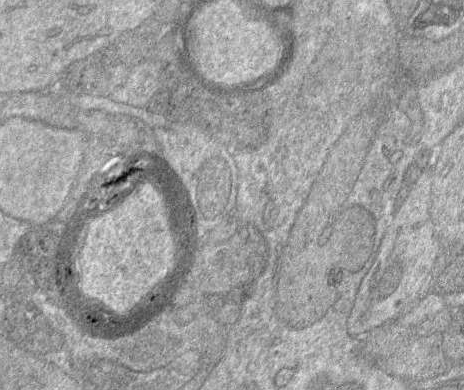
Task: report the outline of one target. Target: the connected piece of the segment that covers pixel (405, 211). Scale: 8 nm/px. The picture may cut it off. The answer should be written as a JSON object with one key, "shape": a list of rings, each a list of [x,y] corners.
{"shape":[[[433,168],[422,170],[411,186],[403,204],[395,211],[377,256],[363,277],[351,313],[347,320],[348,333],[362,337],[367,332],[396,320],[414,303],[432,291],[431,271],[442,250],[430,216]]]}

